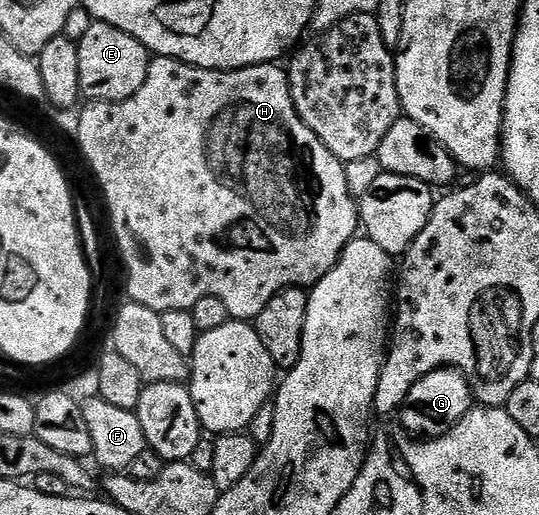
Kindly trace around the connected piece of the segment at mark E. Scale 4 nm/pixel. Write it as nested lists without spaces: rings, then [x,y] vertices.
[[[93,20],[87,34],[77,42],[79,84],[89,102],[122,102],[134,98],[147,80],[151,55],[142,42],[106,22]]]

